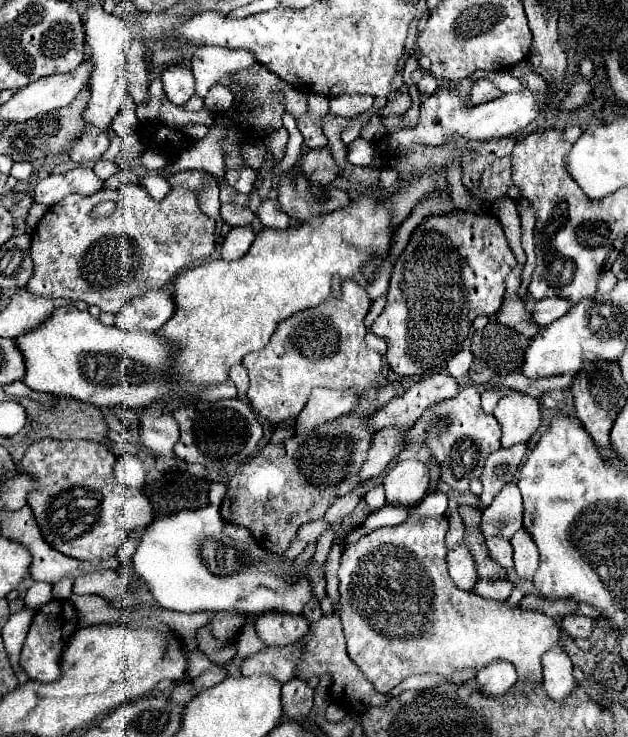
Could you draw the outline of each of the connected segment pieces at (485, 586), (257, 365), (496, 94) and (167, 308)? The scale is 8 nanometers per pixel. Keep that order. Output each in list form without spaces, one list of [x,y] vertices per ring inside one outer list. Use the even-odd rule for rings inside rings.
[[[478,580],[478,584],[474,586],[474,592],[478,596],[484,596],[484,598],[492,598],[492,600],[508,600],[510,592],[512,592],[512,582],[508,580]]]
[[[354,280],[342,282],[340,298],[330,296],[316,308],[302,310],[282,320],[270,342],[260,352],[244,356],[242,364],[250,376],[250,406],[272,424],[292,422],[306,406],[314,388],[368,390],[382,368],[382,356],[364,342],[364,316],[370,296]]]
[[[486,78],[474,82],[472,90],[470,90],[470,98],[468,98],[468,106],[478,106],[478,104],[484,104],[484,102],[490,102],[490,100],[496,100],[500,98],[500,90],[488,82]]]
[[[168,288],[148,290],[120,310],[116,326],[122,330],[156,332],[168,322],[168,318],[172,318],[174,312],[176,312],[174,294]]]

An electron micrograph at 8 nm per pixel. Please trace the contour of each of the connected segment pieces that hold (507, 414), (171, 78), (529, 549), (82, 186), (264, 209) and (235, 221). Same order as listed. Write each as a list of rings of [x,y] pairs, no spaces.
[[[510,392],[498,400],[494,408],[494,418],[502,426],[504,448],[528,442],[542,422],[540,402],[538,398],[532,398],[528,394]]]
[[[184,64],[168,66],[160,78],[164,84],[164,92],[172,104],[184,106],[192,98],[194,76],[192,76],[192,70],[188,66],[184,66]]]
[[[522,528],[510,538],[514,546],[514,568],[520,578],[532,580],[536,568],[538,568],[538,548],[530,534]]]
[[[74,168],[68,170],[66,174],[58,174],[58,176],[50,174],[44,180],[40,180],[34,190],[34,200],[50,208],[70,194],[90,196],[98,192],[102,186],[104,182],[92,172],[92,168]]]
[[[264,200],[256,212],[256,216],[260,218],[264,228],[276,228],[276,230],[284,230],[290,224],[290,218],[286,216],[286,212],[280,208],[280,204],[276,200]]]
[[[222,204],[220,216],[230,226],[248,226],[254,220],[254,214],[248,206],[234,206],[234,204]]]

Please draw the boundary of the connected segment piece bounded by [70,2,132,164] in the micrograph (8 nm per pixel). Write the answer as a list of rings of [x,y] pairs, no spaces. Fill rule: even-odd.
[[[100,2],[86,6],[84,26],[86,26],[86,44],[90,46],[90,60],[94,68],[92,68],[92,78],[90,78],[92,96],[90,96],[88,108],[84,110],[84,118],[86,122],[90,122],[90,134],[88,136],[84,134],[84,138],[76,140],[76,144],[70,150],[70,158],[80,164],[100,160],[100,156],[106,152],[110,144],[104,132],[114,122],[114,116],[128,102],[128,96],[130,96],[128,78],[126,78],[126,58],[128,58],[128,50],[132,44],[132,36],[124,20],[120,16],[106,12]]]

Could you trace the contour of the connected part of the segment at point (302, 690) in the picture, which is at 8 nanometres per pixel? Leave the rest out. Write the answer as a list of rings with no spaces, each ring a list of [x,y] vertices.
[[[292,678],[282,686],[282,706],[284,706],[284,716],[286,718],[300,718],[300,715],[310,714],[314,698],[314,690],[306,684],[306,680]]]

